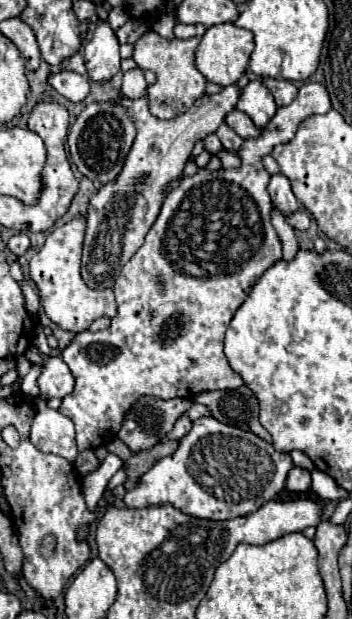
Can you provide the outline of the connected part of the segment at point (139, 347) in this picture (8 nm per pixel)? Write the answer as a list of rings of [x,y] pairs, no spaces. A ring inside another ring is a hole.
[[[321,83],[303,85],[297,99],[287,107],[279,107],[275,117],[261,127],[257,137],[243,141],[237,151],[241,157],[239,167],[219,171],[201,167],[195,175],[183,177],[181,185],[165,197],[161,213],[149,229],[145,243],[123,265],[119,277],[115,279],[113,289],[117,297],[117,315],[113,317],[111,327],[97,333],[77,333],[61,355],[75,377],[75,389],[63,399],[59,411],[75,423],[79,451],[111,443],[117,437],[129,407],[141,395],[155,399],[193,399],[203,391],[237,389],[243,385],[241,377],[225,359],[223,337],[231,317],[247,299],[251,285],[267,267],[281,259],[281,243],[275,227],[271,225],[273,205],[267,191],[271,175],[265,167],[261,167],[261,159],[269,155],[275,145],[289,143],[305,119],[317,113],[327,113],[329,109],[331,101]]]

